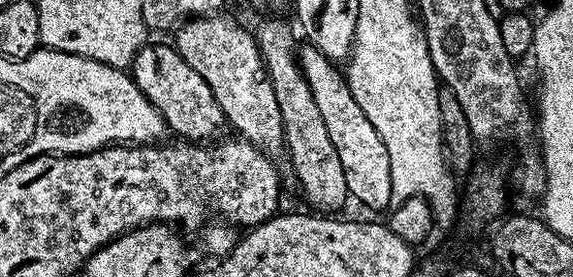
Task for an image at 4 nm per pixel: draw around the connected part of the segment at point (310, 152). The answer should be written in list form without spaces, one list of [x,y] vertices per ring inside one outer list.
[[[267,19],[253,31],[259,43],[259,51],[263,54],[263,63],[267,66],[267,74],[271,76],[273,93],[277,93],[277,105],[281,109],[283,132],[287,138],[287,154],[290,166],[295,169],[298,186],[303,186],[312,208],[322,209],[327,213],[335,213],[343,202],[349,199],[345,185],[344,170],[337,150],[329,139],[325,122],[321,119],[320,110],[313,99],[313,93],[306,83],[299,62],[296,59],[297,42],[291,27],[279,19]]]

